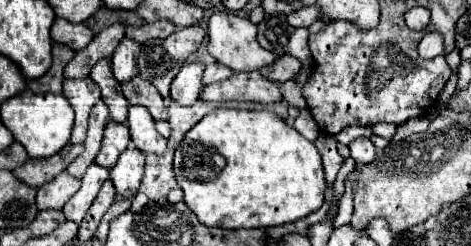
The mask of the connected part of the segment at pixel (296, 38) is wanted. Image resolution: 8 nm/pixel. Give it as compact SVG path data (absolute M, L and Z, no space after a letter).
M298 28L289 37L288 43L283 47L283 54L290 54L297 59L300 59L302 63L302 69L308 69L310 63L312 63L312 57L310 57L310 50L308 48L309 31L307 28Z

